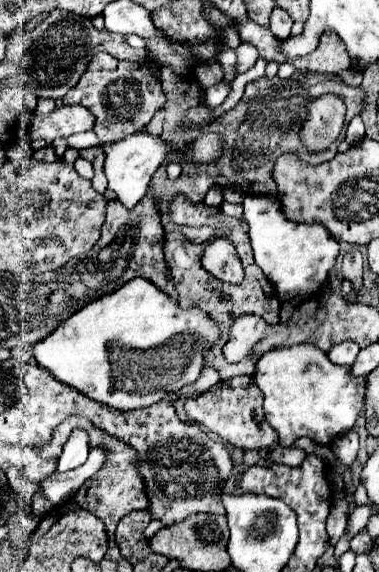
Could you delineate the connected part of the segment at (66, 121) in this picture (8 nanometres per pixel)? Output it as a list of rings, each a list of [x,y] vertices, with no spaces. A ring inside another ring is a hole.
[[[63,106],[57,108],[51,116],[31,118],[29,136],[31,140],[45,140],[51,144],[55,138],[67,138],[77,132],[93,130],[95,116],[83,106]]]

